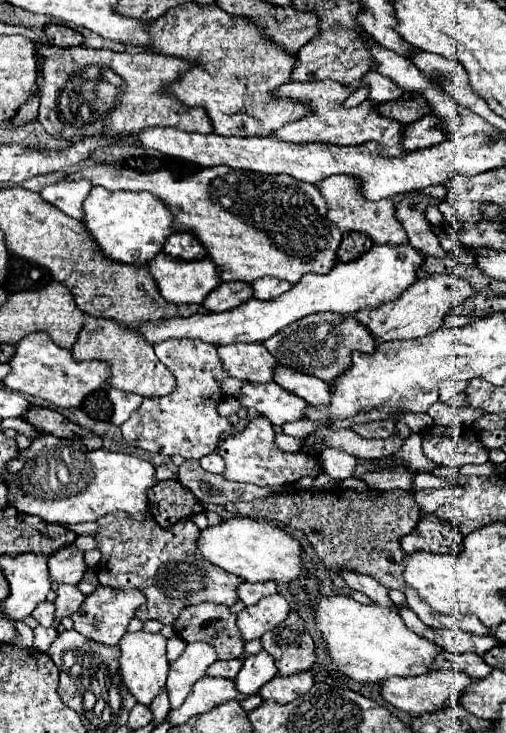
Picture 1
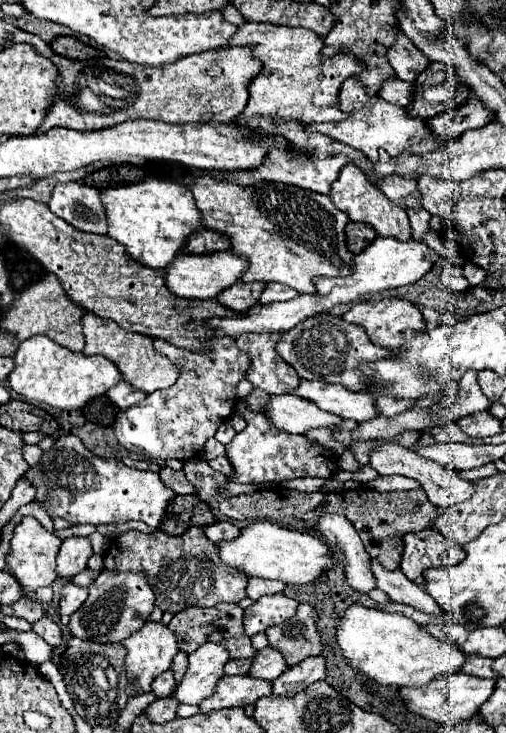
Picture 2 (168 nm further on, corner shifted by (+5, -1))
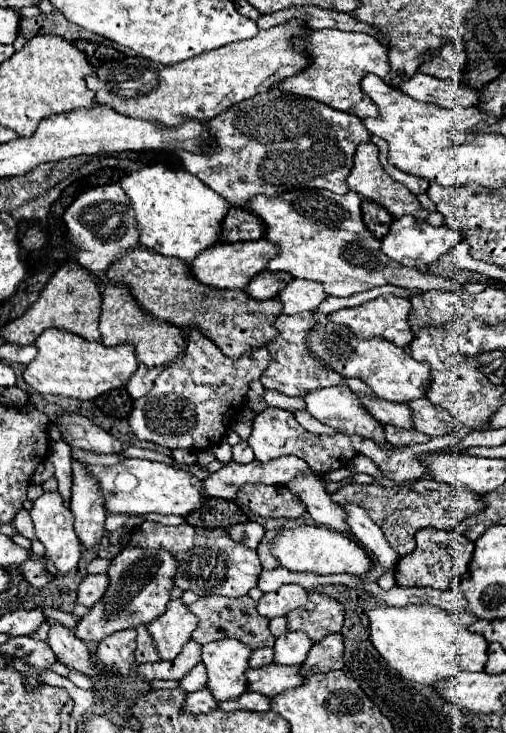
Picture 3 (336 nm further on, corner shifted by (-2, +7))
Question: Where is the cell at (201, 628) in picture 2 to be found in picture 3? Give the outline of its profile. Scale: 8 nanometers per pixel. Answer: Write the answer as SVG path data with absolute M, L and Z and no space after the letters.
M208 595L208 597L200 597L196 603L188 605L188 609L198 617L198 627L192 633L192 639L200 645L216 641L216 639L224 639L224 637L234 637L234 639L242 641L244 645L248 645L250 649L260 649L260 647L272 647L276 641L272 637L272 633L268 631L268 619L262 619L262 615L258 615L256 601L250 599L248 595L238 597L238 599Z

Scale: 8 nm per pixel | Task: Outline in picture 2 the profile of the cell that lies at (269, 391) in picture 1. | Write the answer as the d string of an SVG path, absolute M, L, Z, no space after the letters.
M297 395L269 397L267 415L279 429L299 435L305 435L309 429L319 429L319 427L335 429L343 421L339 415L321 411L315 403L309 403L307 399L301 399Z

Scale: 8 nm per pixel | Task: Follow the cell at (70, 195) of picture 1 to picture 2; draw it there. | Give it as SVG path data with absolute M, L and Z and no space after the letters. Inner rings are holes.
M75 181L57 185L53 189L49 209L59 219L67 221L71 227L75 227L79 231L97 233L97 235L105 235L105 231L107 231L105 207L101 207L101 197L95 187L75 183ZM97 215L103 217L101 223L95 223Z

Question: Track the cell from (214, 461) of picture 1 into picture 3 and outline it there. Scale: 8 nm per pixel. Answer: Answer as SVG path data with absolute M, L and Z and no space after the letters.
M236 445L236 447L234 447L234 453L232 453L232 461L234 461L234 463L240 463L240 465L252 463L252 461L254 461L254 459L252 459L252 449L250 449L250 447L240 449L240 445Z

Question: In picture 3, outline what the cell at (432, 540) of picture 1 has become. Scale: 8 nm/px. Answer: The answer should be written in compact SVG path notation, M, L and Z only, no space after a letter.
M420 529L416 533L416 549L398 561L396 583L402 587L434 587L452 589L460 579L466 579L466 569L474 551L474 543L458 531Z

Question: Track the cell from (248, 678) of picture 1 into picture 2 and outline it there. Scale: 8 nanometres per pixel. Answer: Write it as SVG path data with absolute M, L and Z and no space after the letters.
M265 647L263 651L257 651L257 655L253 657L253 665L249 675L257 677L257 679L265 679L265 681L273 681L277 679L283 671L287 669L285 657L273 649L273 647Z

